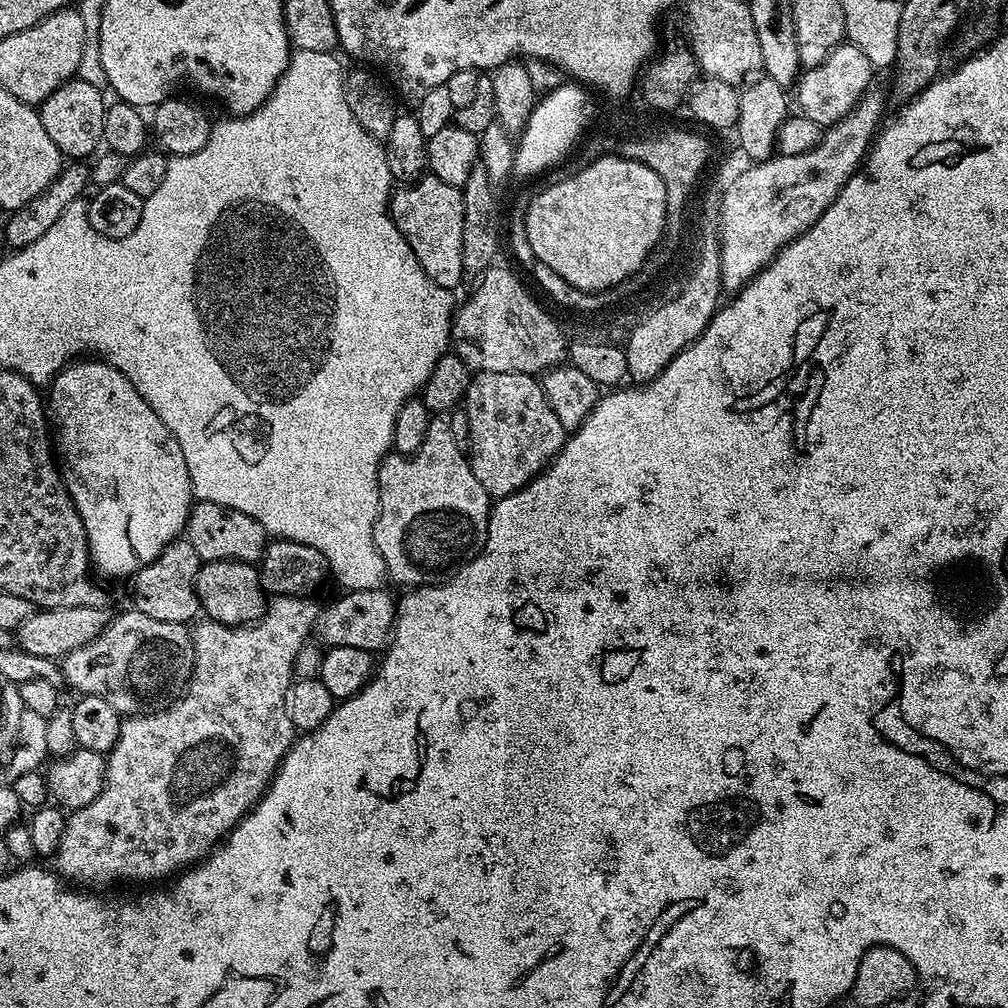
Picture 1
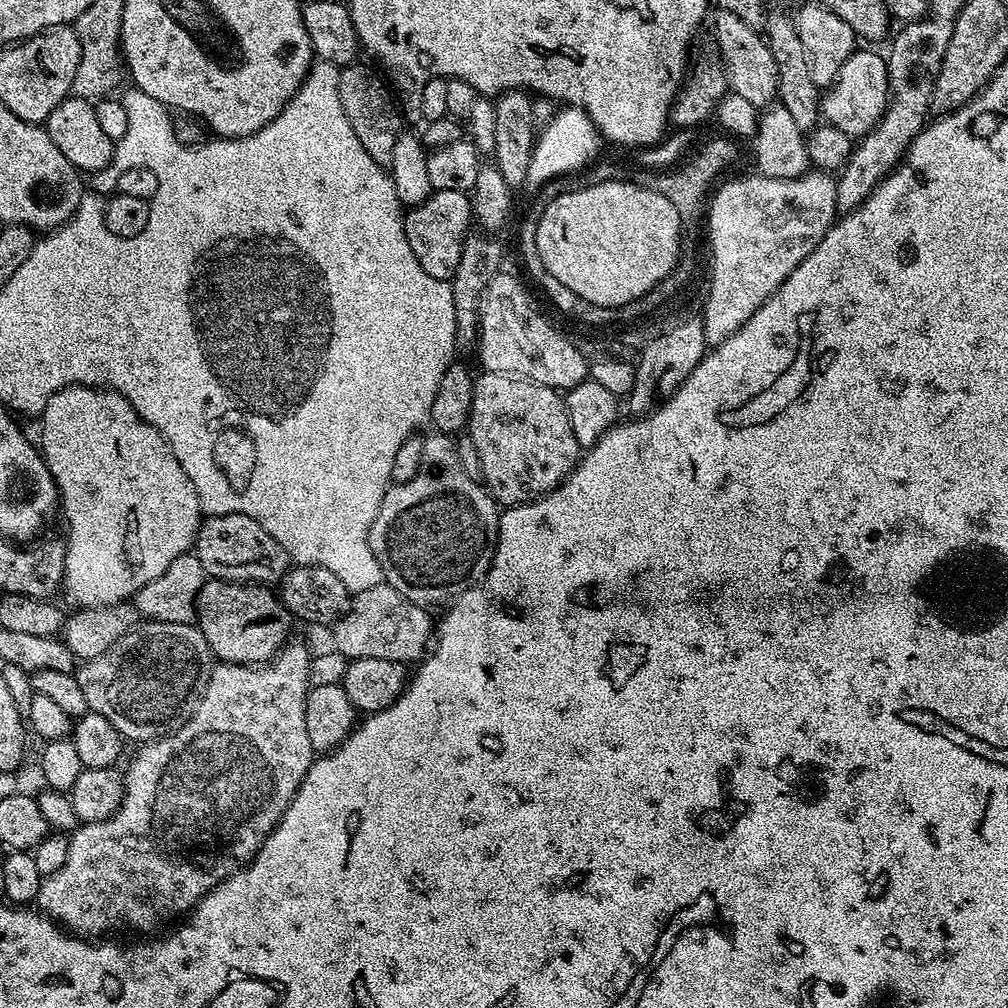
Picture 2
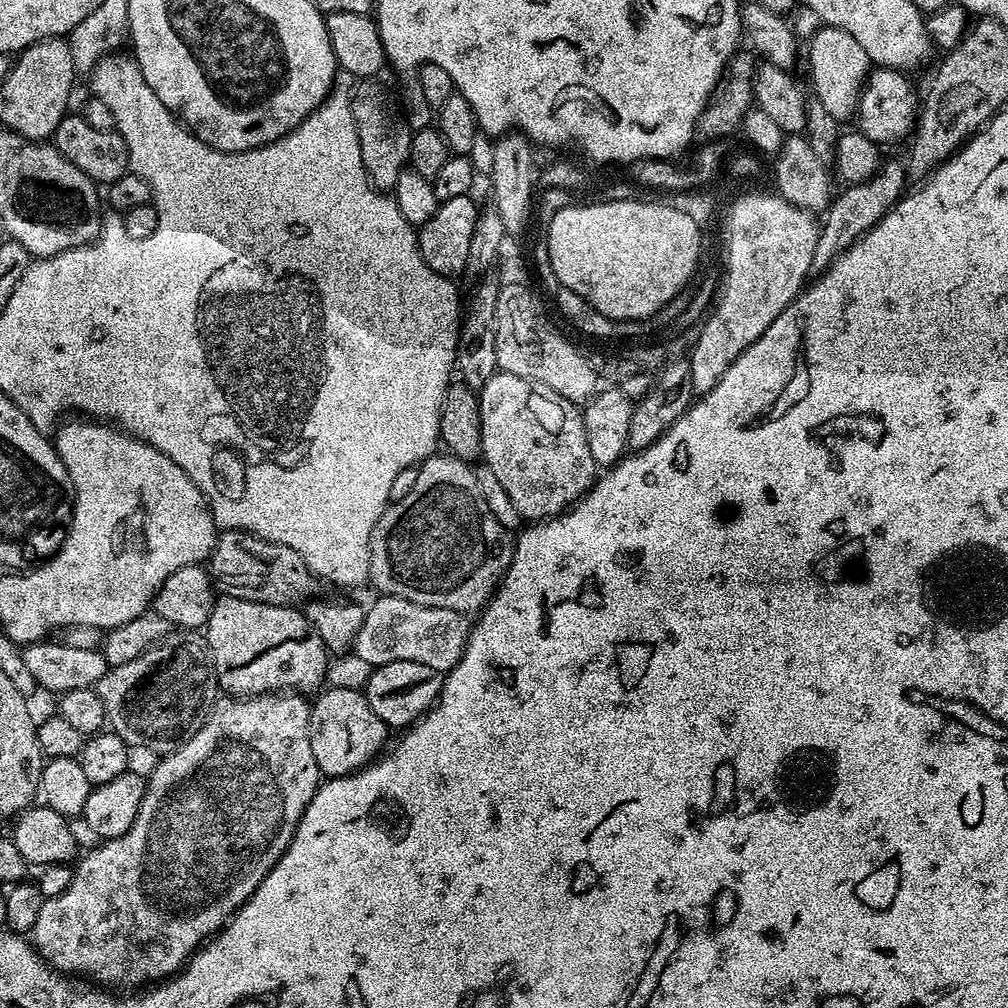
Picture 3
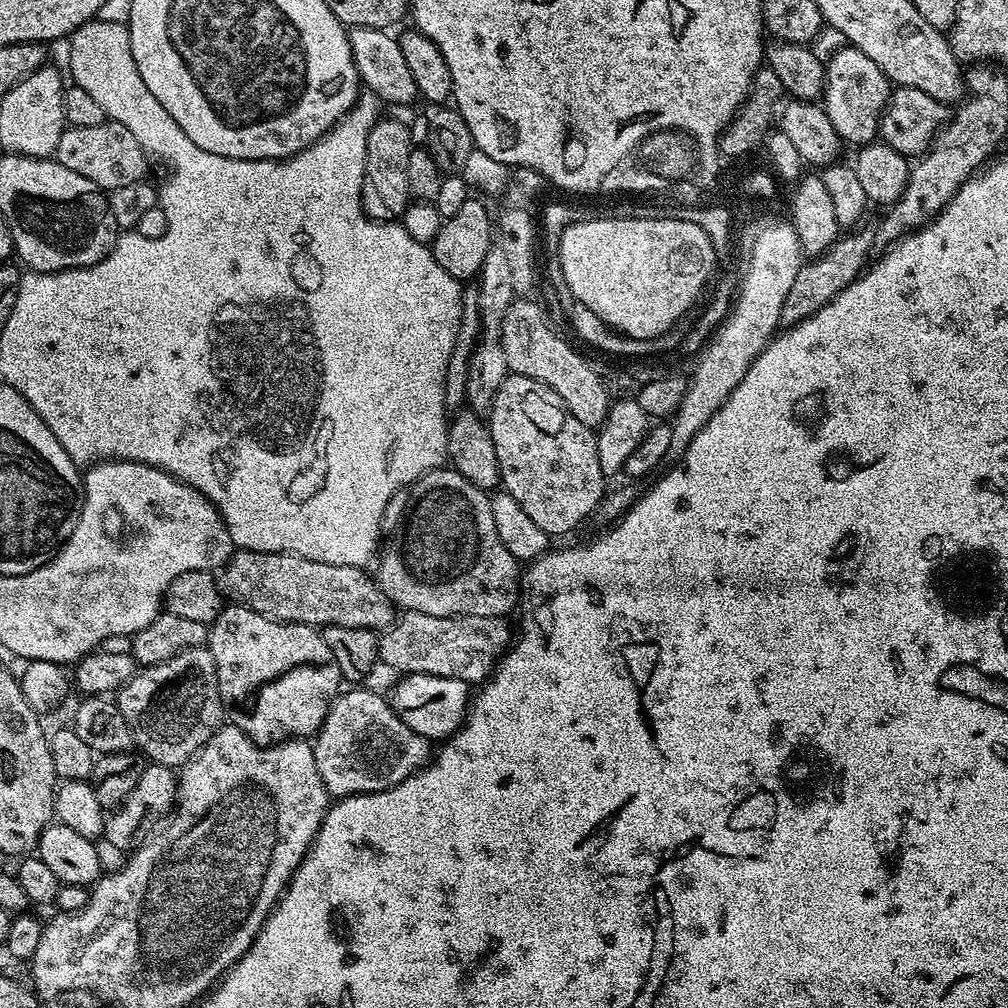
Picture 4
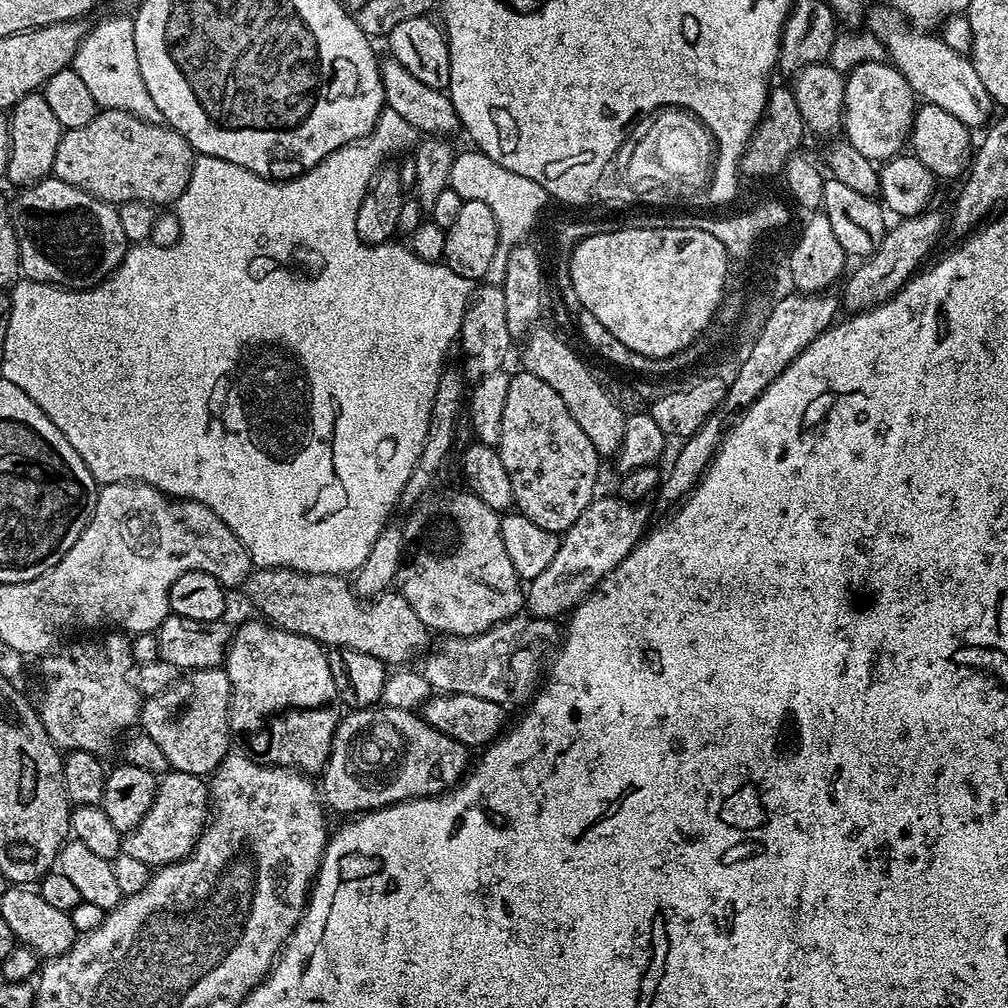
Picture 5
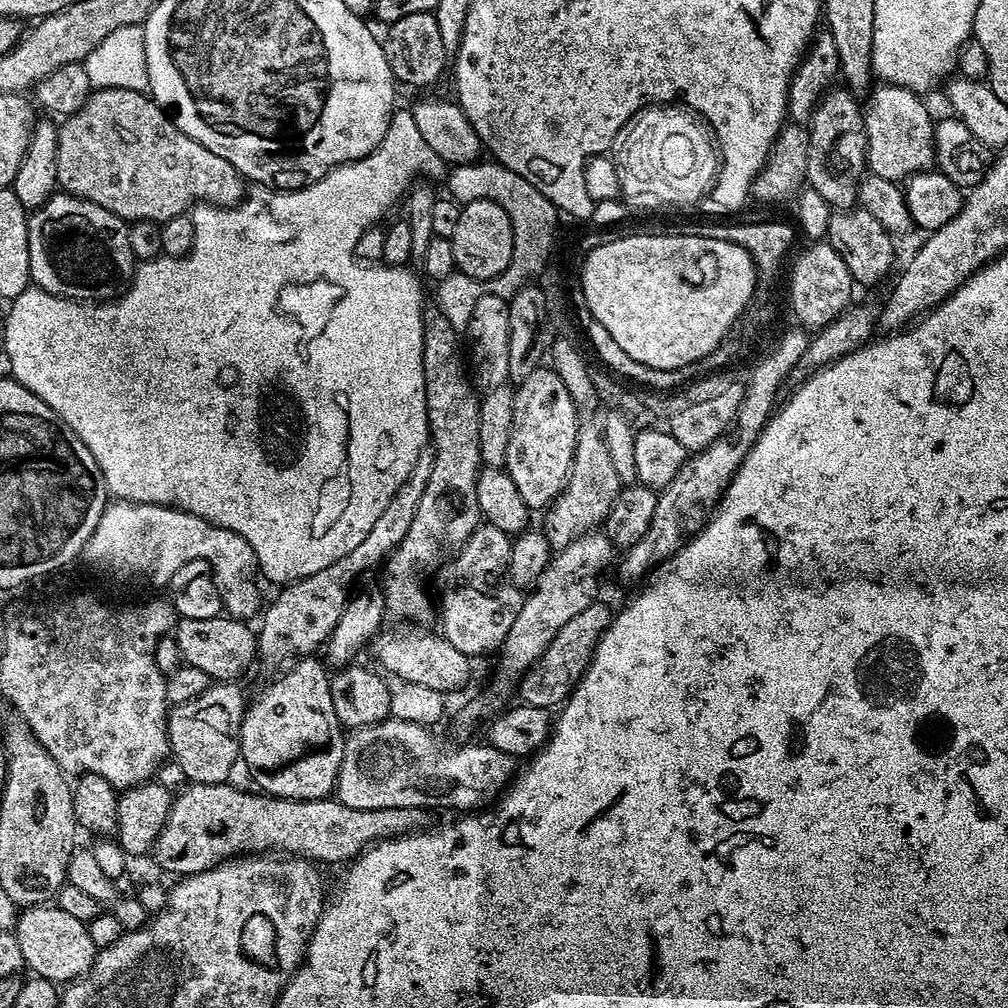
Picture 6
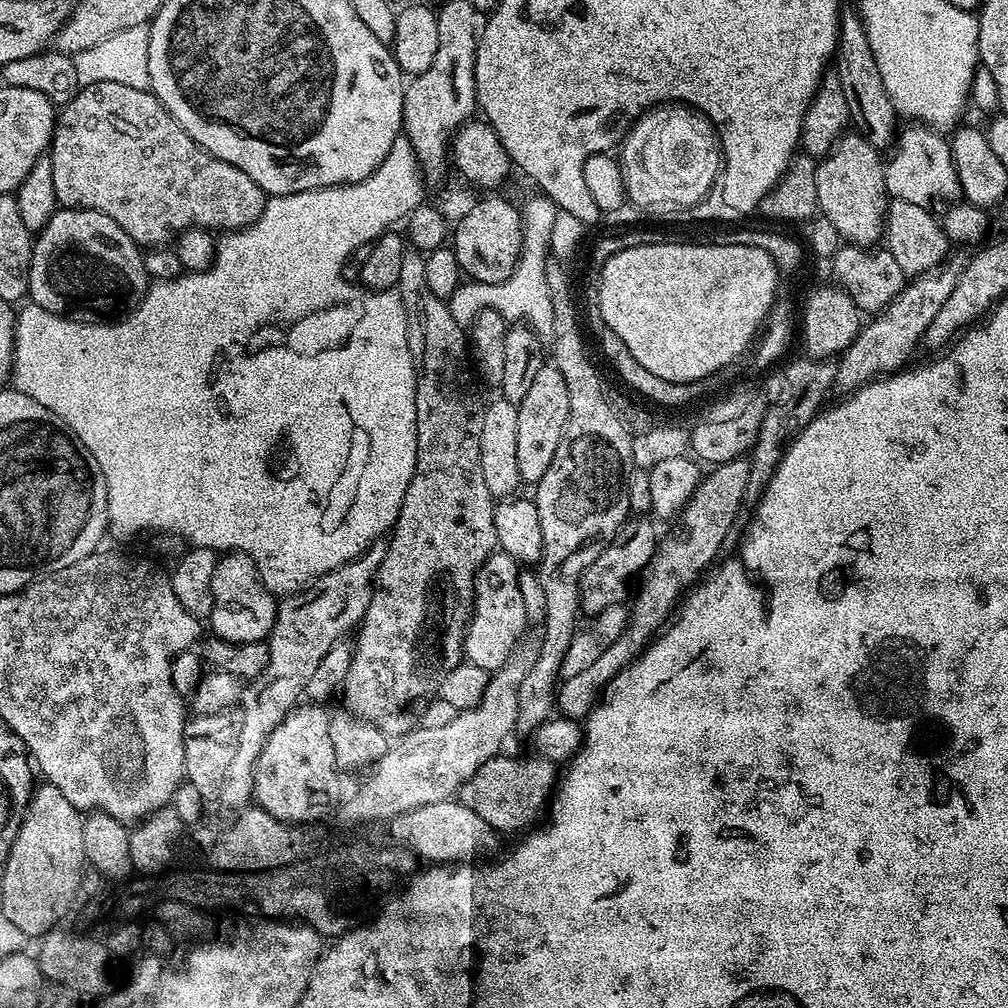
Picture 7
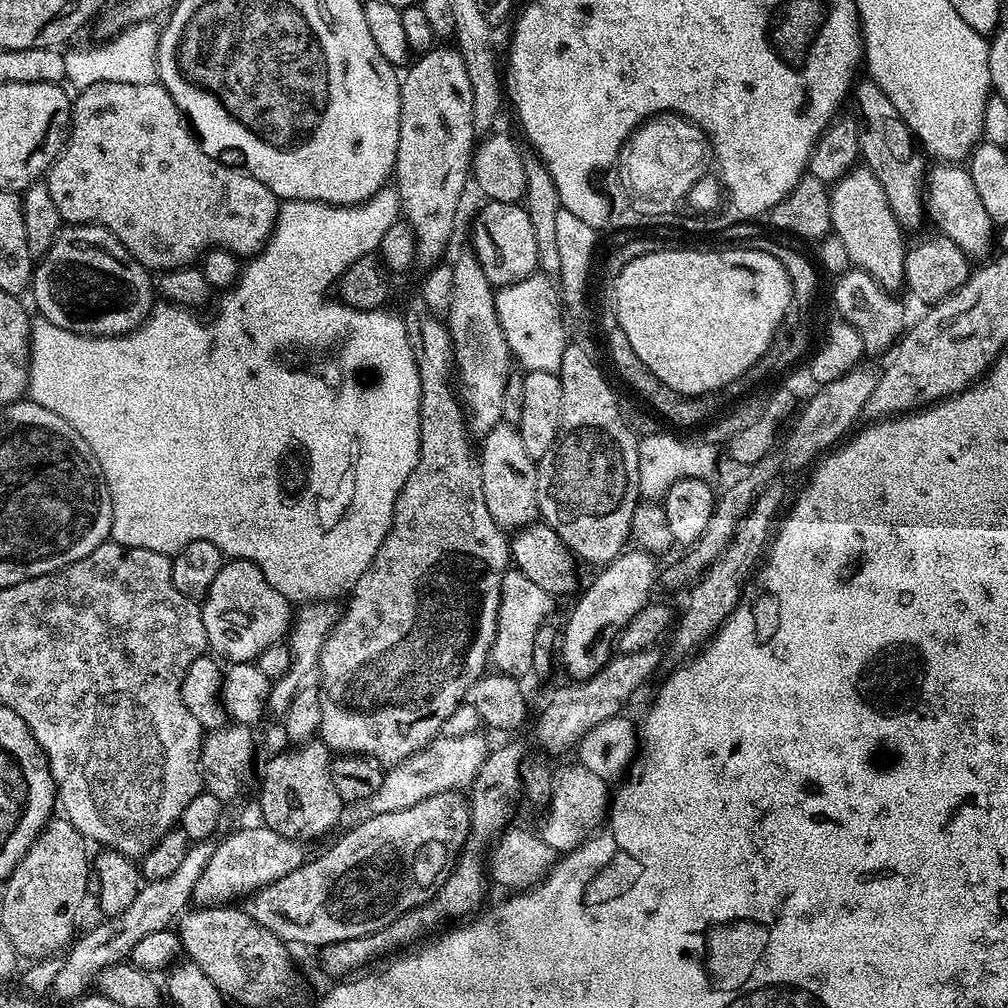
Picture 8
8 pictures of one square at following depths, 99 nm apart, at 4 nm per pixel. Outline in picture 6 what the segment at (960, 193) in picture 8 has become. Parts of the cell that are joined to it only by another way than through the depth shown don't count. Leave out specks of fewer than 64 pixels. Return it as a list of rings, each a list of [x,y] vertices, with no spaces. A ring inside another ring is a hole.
[[[886,83],[879,87],[871,93],[872,101],[866,104],[864,112],[864,137],[868,140],[867,171],[878,178],[904,182],[918,172],[929,171],[936,163],[934,116],[920,101],[923,99],[910,89]]]

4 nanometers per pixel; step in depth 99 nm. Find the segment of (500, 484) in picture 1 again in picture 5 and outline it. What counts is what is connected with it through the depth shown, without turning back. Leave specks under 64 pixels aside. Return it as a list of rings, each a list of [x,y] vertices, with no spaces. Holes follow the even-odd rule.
[[[520,370],[512,376],[510,382],[510,391],[506,394],[506,406],[503,407],[501,422],[501,438],[498,445],[498,451],[502,458],[502,466],[506,466],[506,474],[510,474],[510,486],[512,487],[512,499],[518,512],[525,515],[526,518],[534,522],[542,529],[552,531],[557,534],[563,534],[574,525],[578,516],[582,514],[592,500],[597,495],[596,491],[596,475],[600,472],[600,464],[602,457],[596,453],[594,446],[590,442],[590,438],[586,438],[586,434],[582,434],[582,429],[578,427],[578,422],[574,422],[574,418],[570,418],[570,410],[566,410],[566,402],[562,402],[562,398],[558,398],[558,394],[554,394],[554,390],[550,390],[550,386],[546,386],[546,382],[542,382],[542,378],[534,378],[534,374]]]

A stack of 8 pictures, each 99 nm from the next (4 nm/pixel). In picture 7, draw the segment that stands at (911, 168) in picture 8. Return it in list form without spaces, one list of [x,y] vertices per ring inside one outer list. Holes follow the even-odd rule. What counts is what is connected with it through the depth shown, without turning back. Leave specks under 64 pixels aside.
[[[845,11],[840,17],[840,40],[836,44],[834,75],[838,82],[842,82],[846,106],[850,106],[850,121],[854,128],[856,124],[855,131],[869,140],[876,149],[891,149],[898,136],[898,113],[882,86],[882,74],[878,74],[874,50],[870,50],[870,38],[866,38],[864,24],[855,11]]]

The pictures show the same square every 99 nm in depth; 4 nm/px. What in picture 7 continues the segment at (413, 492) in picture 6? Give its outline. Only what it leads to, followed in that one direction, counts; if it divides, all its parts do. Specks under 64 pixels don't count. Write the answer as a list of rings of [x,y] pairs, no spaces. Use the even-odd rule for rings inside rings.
[[[376,541],[362,555],[356,557],[350,563],[319,576],[305,589],[301,589],[291,596],[283,597],[277,605],[274,626],[271,628],[266,643],[270,650],[270,662],[262,674],[249,681],[249,684],[241,691],[240,703],[240,730],[236,736],[236,745],[230,754],[235,758],[253,760],[255,763],[265,749],[270,734],[274,732],[284,721],[285,717],[297,707],[299,700],[305,695],[311,675],[318,670],[322,658],[329,653],[336,643],[339,643],[344,634],[349,634],[363,620],[366,610],[369,608],[372,590],[375,585],[377,570],[385,557],[387,545],[383,541]]]

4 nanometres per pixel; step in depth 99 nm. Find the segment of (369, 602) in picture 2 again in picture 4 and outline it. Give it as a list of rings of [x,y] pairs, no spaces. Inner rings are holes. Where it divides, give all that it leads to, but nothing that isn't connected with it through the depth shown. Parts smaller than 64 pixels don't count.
[[[404,610],[379,633],[378,660],[385,669],[393,668],[397,674],[432,674],[438,678],[458,678],[476,686],[493,675],[500,657],[509,647],[508,622],[503,616],[435,616]]]

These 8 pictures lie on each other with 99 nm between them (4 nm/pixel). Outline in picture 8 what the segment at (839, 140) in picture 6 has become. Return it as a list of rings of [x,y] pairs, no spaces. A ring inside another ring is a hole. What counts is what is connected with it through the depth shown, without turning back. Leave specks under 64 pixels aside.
[[[857,166],[831,185],[828,201],[832,232],[838,238],[842,238],[846,254],[850,254],[852,264],[870,274],[874,282],[878,282],[889,292],[899,293],[899,288],[905,287],[906,232],[890,210],[890,202],[886,198],[886,190],[882,190],[882,182],[878,182],[878,178],[867,166]]]

